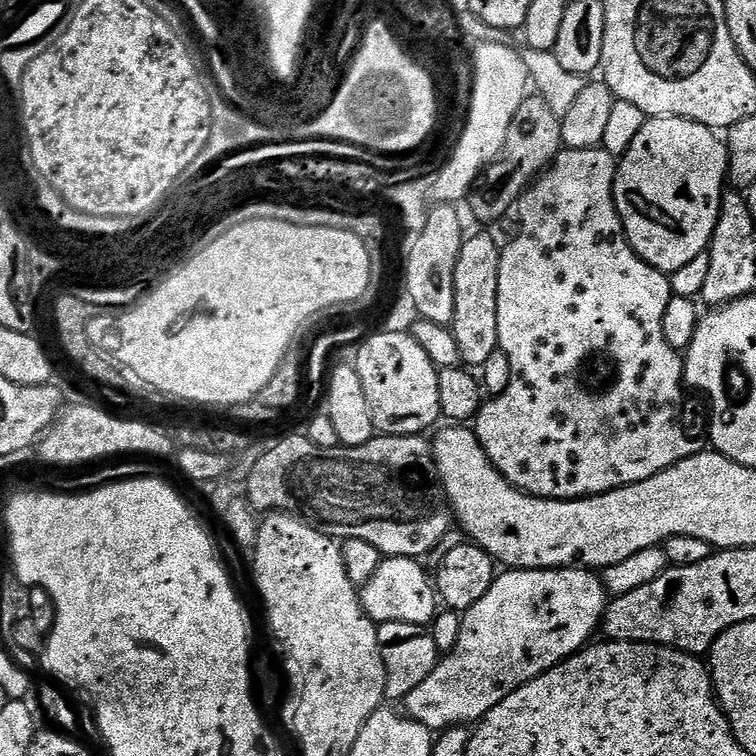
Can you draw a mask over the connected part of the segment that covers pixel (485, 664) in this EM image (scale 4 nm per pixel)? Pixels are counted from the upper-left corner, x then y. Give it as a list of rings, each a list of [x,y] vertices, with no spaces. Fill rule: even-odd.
[[[579,566],[501,571],[490,590],[486,590],[486,598],[474,602],[474,606],[463,613],[454,650],[437,660],[436,668],[430,670],[429,676],[415,690],[410,690],[410,694],[406,694],[402,702],[403,711],[414,722],[431,728],[436,734],[446,728],[472,726],[483,721],[488,712],[494,710],[498,702],[510,698],[514,690],[546,674],[554,665],[579,652],[593,639],[591,636],[598,632],[604,619],[604,596],[603,579],[595,571]]]

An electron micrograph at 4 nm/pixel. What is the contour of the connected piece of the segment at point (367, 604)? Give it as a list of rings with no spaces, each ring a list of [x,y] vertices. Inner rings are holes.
[[[389,556],[381,559],[378,570],[370,582],[366,582],[360,589],[360,605],[364,607],[364,613],[379,626],[386,622],[406,622],[407,624],[431,625],[436,619],[438,611],[438,597],[430,579],[430,572],[423,568],[419,559],[411,556]]]

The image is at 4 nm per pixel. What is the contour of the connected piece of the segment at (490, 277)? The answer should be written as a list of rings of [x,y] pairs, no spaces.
[[[469,235],[458,254],[454,270],[454,318],[450,325],[463,363],[470,368],[484,365],[498,351],[498,266],[501,245],[488,236]]]

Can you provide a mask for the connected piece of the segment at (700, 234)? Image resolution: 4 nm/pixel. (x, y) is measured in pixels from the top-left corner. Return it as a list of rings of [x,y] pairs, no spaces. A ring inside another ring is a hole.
[[[654,116],[645,119],[642,131],[634,137],[634,143],[630,145],[630,150],[626,150],[624,156],[619,157],[616,181],[614,182],[614,198],[616,199],[616,209],[620,215],[620,220],[624,224],[624,235],[628,237],[628,244],[639,254],[650,266],[654,266],[658,271],[671,274],[682,270],[686,262],[698,258],[698,254],[708,251],[708,246],[712,242],[712,235],[716,229],[716,223],[720,217],[720,203],[724,200],[726,191],[726,181],[728,180],[728,146],[723,139],[720,140],[715,131],[707,128],[705,124],[699,124],[693,120],[687,120],[681,116]]]

